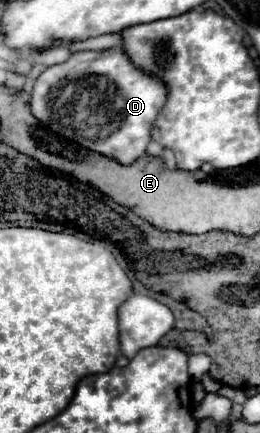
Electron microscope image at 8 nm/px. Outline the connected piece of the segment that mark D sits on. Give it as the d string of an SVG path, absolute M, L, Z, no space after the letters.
M119 48L99 52L77 52L67 62L47 68L35 82L31 94L31 110L37 120L49 126L53 132L77 142L93 152L117 158L121 164L135 162L145 154L151 140L149 128L165 104L165 86L151 74L139 72Z

